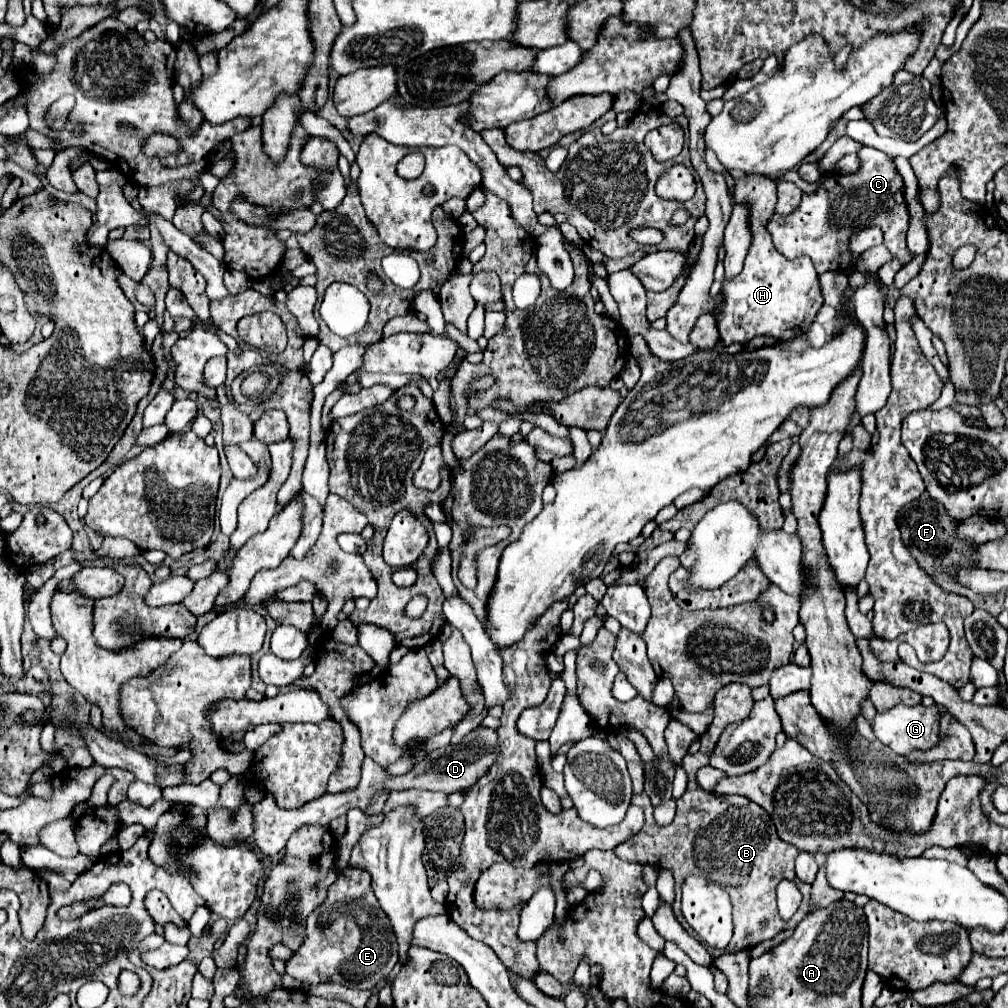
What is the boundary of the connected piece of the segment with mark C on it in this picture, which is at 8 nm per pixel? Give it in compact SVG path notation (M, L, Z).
M863 146L859 150L859 158L861 168L857 174L825 176L825 182L815 194L803 194L801 206L793 214L773 214L769 218L767 230L779 254L783 254L785 258L795 258L801 254L809 256L815 264L817 274L823 274L827 270L841 270L845 262L847 268L851 268L851 252L845 246L845 242L849 242L851 234L859 232L861 228L879 226L885 232L885 246L893 256L901 260L901 264L907 264L913 258L905 244L907 208L901 196L903 182L899 178L895 164L889 162L887 154L869 146Z

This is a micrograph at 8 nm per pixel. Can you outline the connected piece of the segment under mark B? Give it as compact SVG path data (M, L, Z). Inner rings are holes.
M729 684L721 688L715 696L715 718L707 732L701 736L701 748L695 754L689 754L683 758L683 768L689 776L689 784L685 794L677 800L677 814L675 820L669 826L659 826L653 820L651 812L651 800L643 792L643 760L635 750L635 744L627 740L621 732L609 734L609 744L613 750L617 750L629 768L631 780L633 780L633 800L631 804L641 806L645 812L645 826L637 836L631 836L625 840L625 844L619 844L615 848L615 854L621 860L633 860L639 864L651 864L659 870L671 870L675 878L675 900L673 910L676 918L689 933L696 937L695 931L687 924L681 913L681 886L683 880L691 874L705 876L707 880L721 882L721 888L727 888L727 894L733 900L733 924L735 934L731 938L731 946L727 946L727 952L739 952L757 946L763 940L771 940L775 934L787 929L794 930L803 920L803 916L809 910L811 896L811 884L802 883L796 879L798 887L803 894L803 900L795 916L791 920L781 920L775 904L775 888L781 880L793 880L795 878L795 858L799 850L787 842L783 842L777 836L777 830L769 818L769 814L753 804L751 800L745 800L743 796L715 796L707 790L701 790L701 786L695 782L695 772L699 768L707 766L709 754L713 750L715 740L723 732L723 728L729 722L743 720L749 716L753 708L751 690L743 684ZM643 792L643 794L641 794Z

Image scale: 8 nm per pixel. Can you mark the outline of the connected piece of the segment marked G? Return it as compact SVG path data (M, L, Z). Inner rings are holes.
M921 704L917 706L897 706L889 712L877 712L871 720L871 728L885 746L889 746L897 754L907 754L913 750L927 750L939 742L939 720L947 710L943 706L931 706L925 708Z

